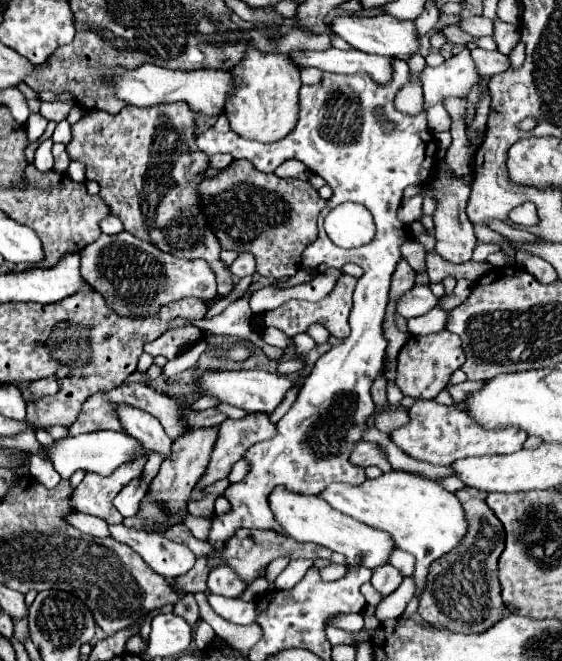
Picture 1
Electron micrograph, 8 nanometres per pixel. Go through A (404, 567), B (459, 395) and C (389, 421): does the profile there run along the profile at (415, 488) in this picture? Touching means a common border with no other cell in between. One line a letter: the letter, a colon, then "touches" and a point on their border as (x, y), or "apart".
A: touches (412, 555)
B: apart
C: apart

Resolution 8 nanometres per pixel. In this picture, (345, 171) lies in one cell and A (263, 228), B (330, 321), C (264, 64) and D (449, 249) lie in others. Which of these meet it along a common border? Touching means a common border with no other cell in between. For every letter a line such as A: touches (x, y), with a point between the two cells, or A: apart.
A: touches (317, 233)
B: touches (350, 309)
C: touches (264, 142)
D: touches (432, 172)

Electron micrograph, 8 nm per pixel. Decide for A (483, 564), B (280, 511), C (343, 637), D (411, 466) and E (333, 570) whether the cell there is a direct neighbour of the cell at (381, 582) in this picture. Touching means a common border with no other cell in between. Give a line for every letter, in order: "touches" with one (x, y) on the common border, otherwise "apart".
A: apart
B: touches (380, 566)
C: apart
D: apart
E: apart

